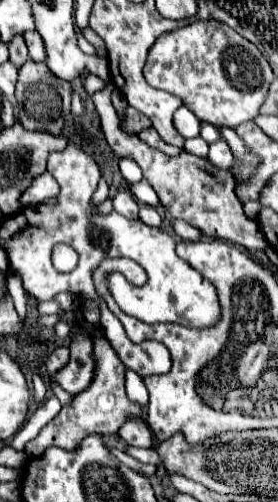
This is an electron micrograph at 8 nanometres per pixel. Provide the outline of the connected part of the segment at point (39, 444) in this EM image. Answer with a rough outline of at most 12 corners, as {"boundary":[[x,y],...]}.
{"boundary":[[93,336],[91,384],[29,442],[73,452],[85,436],[115,434],[141,410],[125,396],[125,368]]}

